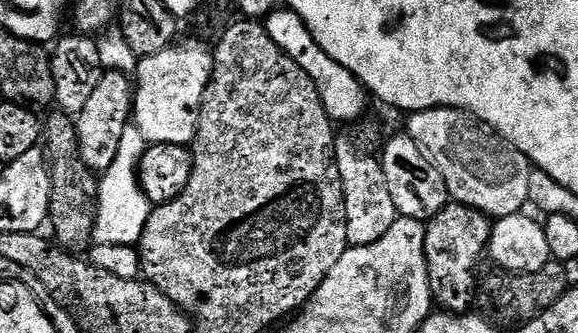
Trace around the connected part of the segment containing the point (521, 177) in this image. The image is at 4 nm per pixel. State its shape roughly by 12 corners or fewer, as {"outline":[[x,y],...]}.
{"outline":[[470,111],[408,116],[450,200],[502,219],[529,203],[529,158]]}

